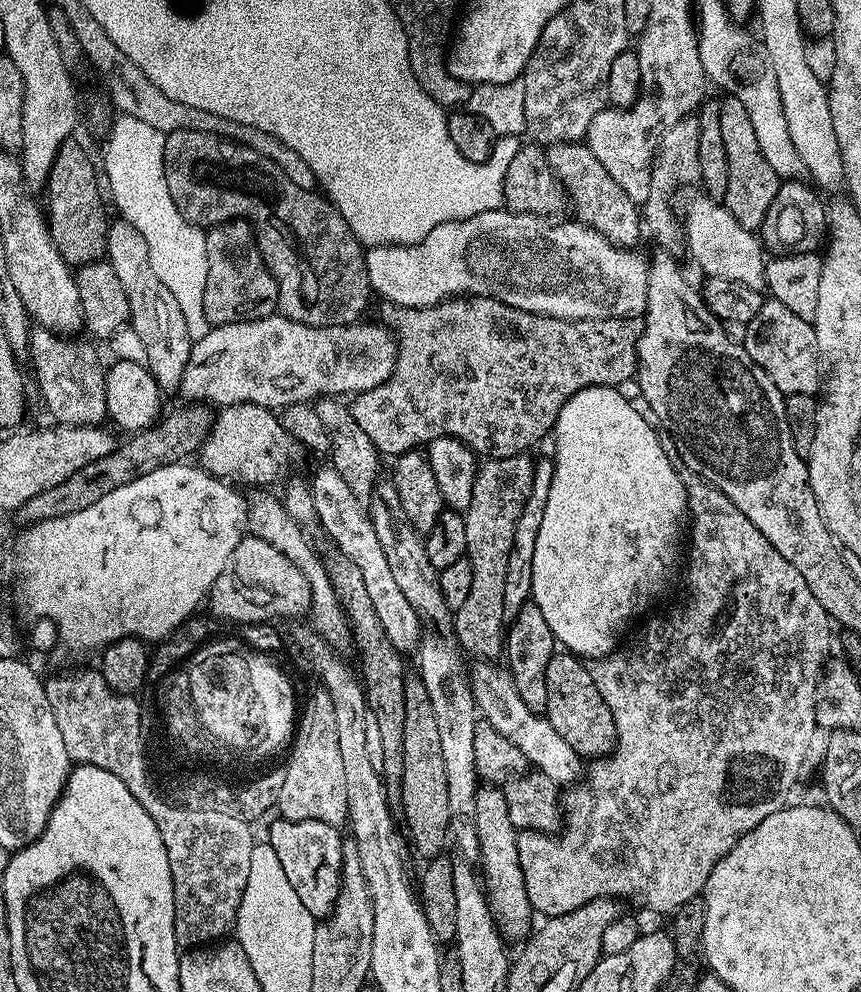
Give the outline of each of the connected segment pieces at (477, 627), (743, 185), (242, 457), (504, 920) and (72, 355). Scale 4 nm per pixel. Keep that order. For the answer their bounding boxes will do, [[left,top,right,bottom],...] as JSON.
[[454,454,536,661],[720,95,782,233],[198,404,302,484],[474,787,534,941],[27,326,108,426]]

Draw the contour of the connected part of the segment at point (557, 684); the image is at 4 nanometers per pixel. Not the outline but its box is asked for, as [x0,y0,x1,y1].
[546,650,616,758]

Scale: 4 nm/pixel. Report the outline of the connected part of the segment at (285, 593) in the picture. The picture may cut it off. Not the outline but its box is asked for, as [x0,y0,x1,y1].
[206,534,312,626]

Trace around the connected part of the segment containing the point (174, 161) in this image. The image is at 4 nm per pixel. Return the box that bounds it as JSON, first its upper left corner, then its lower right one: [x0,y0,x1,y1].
[164,130,370,328]

